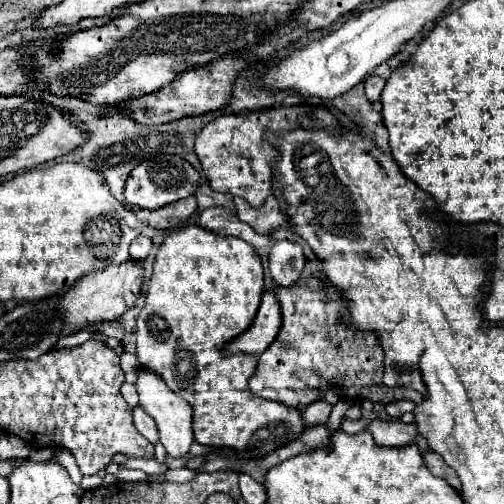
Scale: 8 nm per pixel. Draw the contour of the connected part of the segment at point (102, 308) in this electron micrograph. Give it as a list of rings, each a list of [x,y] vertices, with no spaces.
[[[128,260],[120,266],[108,266],[106,270],[96,270],[80,278],[74,288],[66,292],[60,300],[60,312],[68,326],[82,326],[82,324],[96,324],[104,320],[118,320],[128,308],[136,306],[136,300],[142,292],[142,276],[144,268],[136,260]]]

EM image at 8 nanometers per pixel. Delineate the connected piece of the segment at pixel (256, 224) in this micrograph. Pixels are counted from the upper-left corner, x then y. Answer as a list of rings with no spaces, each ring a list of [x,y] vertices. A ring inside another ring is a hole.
[[[236,196],[234,206],[240,222],[250,224],[258,234],[272,234],[280,224],[288,220],[274,196],[268,196],[260,208],[252,208],[244,198]]]

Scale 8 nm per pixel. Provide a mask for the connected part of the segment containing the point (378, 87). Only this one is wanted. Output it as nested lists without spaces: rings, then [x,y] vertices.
[[[372,74],[372,76],[368,76],[368,78],[366,78],[364,86],[366,86],[366,98],[368,98],[370,102],[376,102],[376,100],[380,98],[382,90],[384,90],[384,80],[382,80],[380,76]]]

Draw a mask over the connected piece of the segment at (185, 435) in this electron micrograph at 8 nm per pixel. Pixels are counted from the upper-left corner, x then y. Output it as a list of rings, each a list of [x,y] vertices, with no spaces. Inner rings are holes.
[[[138,368],[138,380],[136,380],[138,396],[140,396],[140,406],[154,418],[160,434],[160,442],[166,448],[166,454],[172,458],[184,458],[194,442],[192,434],[192,408],[188,402],[184,402],[176,392],[168,390],[164,380],[154,374],[148,368]]]

